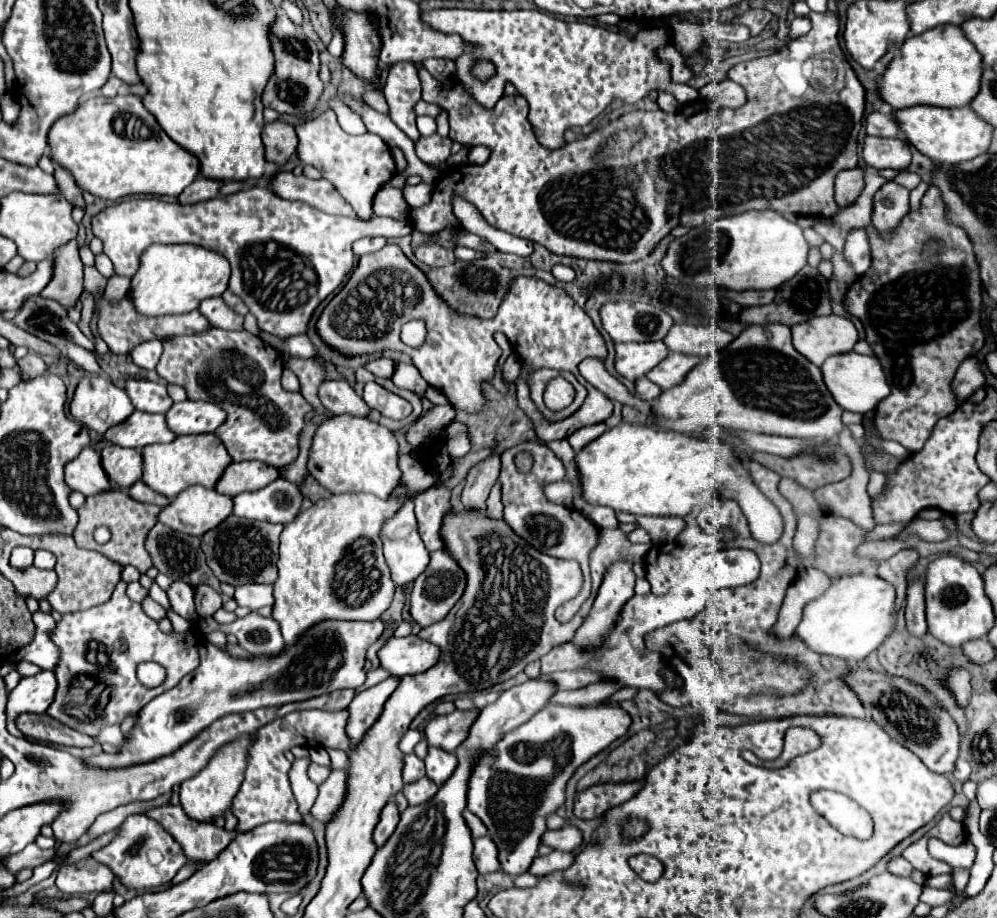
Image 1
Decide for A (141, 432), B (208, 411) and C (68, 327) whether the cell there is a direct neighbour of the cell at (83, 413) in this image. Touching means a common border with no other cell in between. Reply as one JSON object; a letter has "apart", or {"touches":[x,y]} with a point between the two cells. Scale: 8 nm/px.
{"A":{"touches":[118,423]},"B":"apart","C":"apart"}

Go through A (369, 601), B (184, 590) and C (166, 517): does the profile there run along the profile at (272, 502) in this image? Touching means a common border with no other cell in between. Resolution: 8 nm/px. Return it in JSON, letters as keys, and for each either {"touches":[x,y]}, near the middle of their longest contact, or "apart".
{"A":{"touches":[293,519]},"B":"apart","C":{"touches":[232,504]}}

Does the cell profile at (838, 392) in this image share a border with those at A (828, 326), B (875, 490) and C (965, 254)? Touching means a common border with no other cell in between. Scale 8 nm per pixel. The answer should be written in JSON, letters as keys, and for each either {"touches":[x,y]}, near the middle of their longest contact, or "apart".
{"A":{"touches":[834,354]},"B":"apart","C":{"touches":[886,379]}}

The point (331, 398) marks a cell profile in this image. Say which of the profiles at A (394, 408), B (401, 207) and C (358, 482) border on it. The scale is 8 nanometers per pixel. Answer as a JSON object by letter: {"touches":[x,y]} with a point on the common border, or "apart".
{"A":{"touches":[365,402]},"B":"apart","C":{"touches":[350,415]}}

